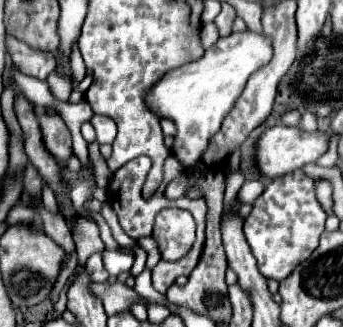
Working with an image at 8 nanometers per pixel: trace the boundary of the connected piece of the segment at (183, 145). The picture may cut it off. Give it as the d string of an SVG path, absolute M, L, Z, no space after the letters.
M249 30L241 34L231 34L219 38L215 46L207 48L205 54L181 68L169 70L159 78L147 92L147 106L157 118L167 118L175 124L173 136L173 156L187 168L193 168L201 162L203 152L209 146L209 140L219 130L225 114L233 108L235 98L245 88L245 82L253 70L261 68L271 58L269 40L263 34L251 34Z

